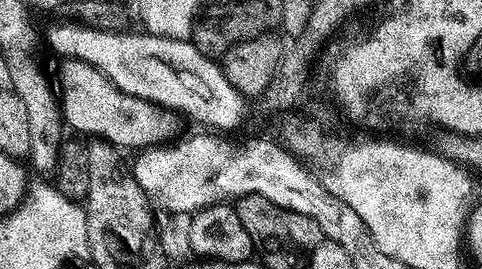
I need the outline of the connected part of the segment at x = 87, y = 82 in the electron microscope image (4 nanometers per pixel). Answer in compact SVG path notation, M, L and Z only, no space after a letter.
M65 59L61 64L58 99L64 123L71 131L73 128L76 132L86 132L92 136L90 138L99 138L120 150L143 150L177 139L178 133L172 129L172 123L178 116L172 109L161 108L118 90L118 86L111 84L97 68L85 61Z

